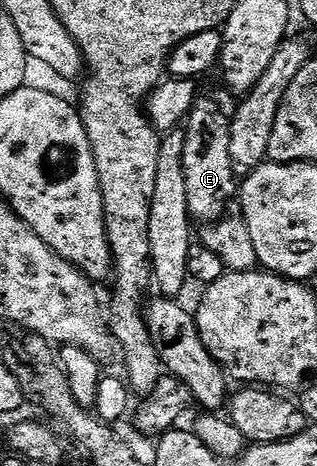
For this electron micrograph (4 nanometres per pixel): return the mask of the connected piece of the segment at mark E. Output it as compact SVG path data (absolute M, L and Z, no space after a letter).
M199 96L196 97L194 106L185 120L186 126L183 132L185 135L183 166L187 180L188 210L192 219L198 223L219 222L226 217L229 201L231 203L234 201L239 187L230 117L215 101Z

